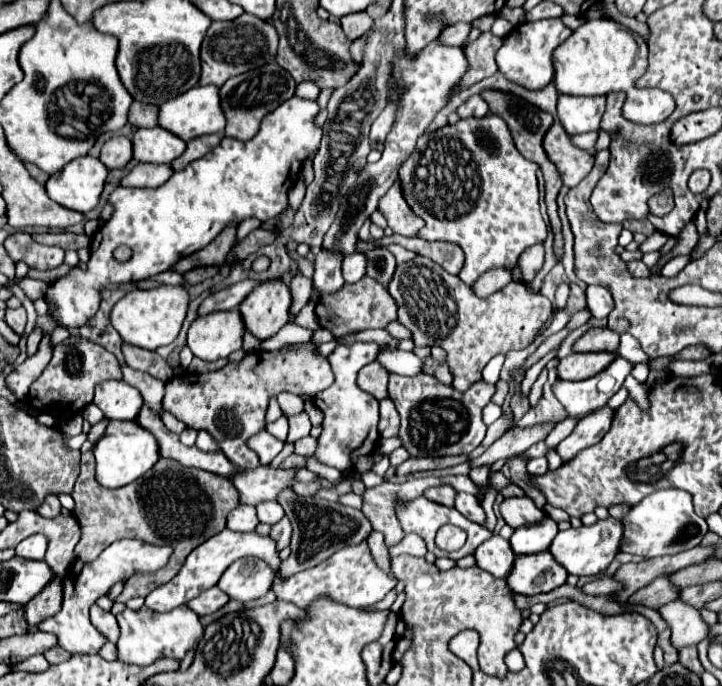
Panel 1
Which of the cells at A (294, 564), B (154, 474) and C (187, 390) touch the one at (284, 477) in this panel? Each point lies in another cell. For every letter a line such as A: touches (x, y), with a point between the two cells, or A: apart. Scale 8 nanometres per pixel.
A: touches (282, 490)
B: touches (236, 489)
C: touches (248, 468)

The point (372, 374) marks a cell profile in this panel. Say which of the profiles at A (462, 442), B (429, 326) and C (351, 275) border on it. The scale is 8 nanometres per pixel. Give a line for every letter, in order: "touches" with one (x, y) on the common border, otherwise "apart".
A: touches (387, 384)
B: apart
C: apart

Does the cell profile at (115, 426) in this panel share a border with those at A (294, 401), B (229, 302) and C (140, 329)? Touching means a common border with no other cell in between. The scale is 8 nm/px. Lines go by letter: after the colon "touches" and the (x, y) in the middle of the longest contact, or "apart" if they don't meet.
A: apart
B: apart
C: apart

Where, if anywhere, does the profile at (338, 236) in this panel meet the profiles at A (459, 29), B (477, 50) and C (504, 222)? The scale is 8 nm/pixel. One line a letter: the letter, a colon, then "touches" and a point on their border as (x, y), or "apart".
A: touches (449, 43)
B: touches (467, 68)
C: touches (409, 155)

